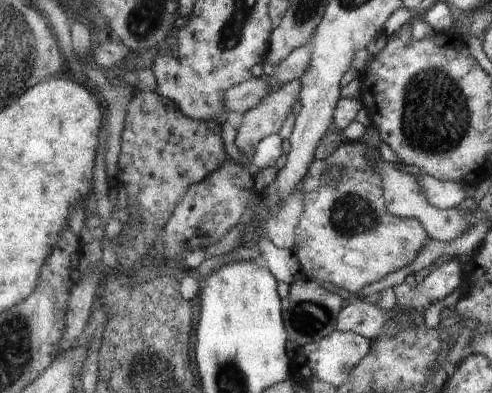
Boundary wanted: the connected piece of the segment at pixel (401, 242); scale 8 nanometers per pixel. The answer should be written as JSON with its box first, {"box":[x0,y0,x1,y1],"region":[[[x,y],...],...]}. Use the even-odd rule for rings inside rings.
{"box":[291,142,431,295],"region":[[[347,142],[341,144],[329,159],[314,159],[309,174],[300,184],[300,189],[305,194],[305,214],[297,224],[295,246],[291,248],[302,265],[302,272],[309,280],[329,282],[337,288],[357,295],[365,286],[383,280],[391,272],[397,272],[409,266],[421,248],[429,243],[431,236],[426,227],[417,218],[405,218],[391,214],[384,194],[383,178],[377,174],[375,166],[365,158],[373,156],[375,160],[383,160],[379,148],[367,147],[360,142]],[[329,170],[339,170],[339,182],[333,184],[325,176]]]}

